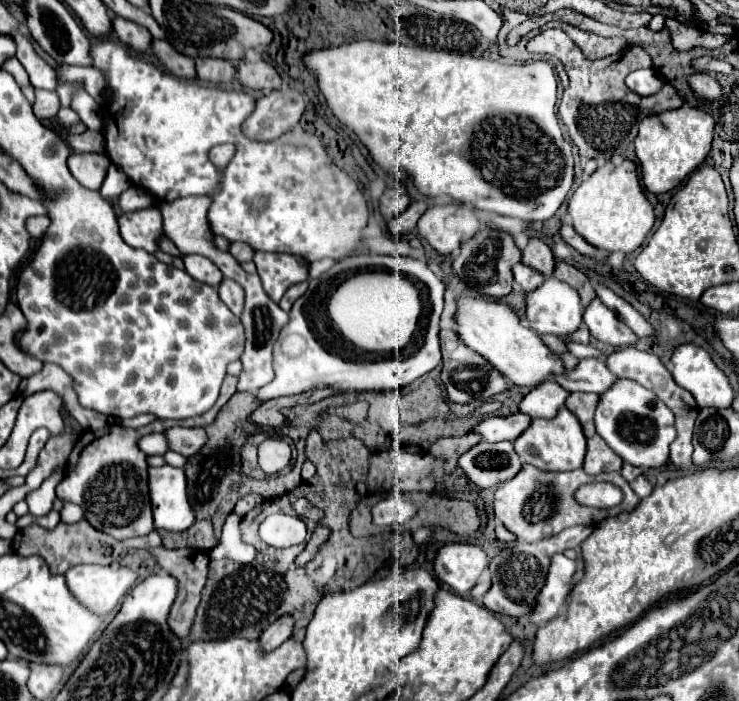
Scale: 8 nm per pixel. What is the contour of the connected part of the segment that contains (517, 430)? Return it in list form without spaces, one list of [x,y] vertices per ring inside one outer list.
[[[516,412],[512,416],[496,416],[496,418],[484,418],[474,430],[478,434],[482,434],[488,442],[500,442],[500,440],[510,440],[514,442],[528,426],[530,426],[532,418]]]

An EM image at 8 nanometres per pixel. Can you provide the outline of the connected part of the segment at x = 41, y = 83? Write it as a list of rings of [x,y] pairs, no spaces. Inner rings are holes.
[[[12,30],[10,36],[18,42],[16,58],[20,60],[20,64],[28,72],[32,86],[34,88],[44,88],[44,90],[56,90],[58,88],[56,72],[42,56],[38,56],[38,52],[32,46],[32,40],[28,36],[24,36],[22,32],[18,32],[18,30]]]

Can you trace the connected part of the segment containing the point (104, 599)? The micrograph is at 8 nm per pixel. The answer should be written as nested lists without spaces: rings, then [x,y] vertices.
[[[82,564],[66,572],[70,592],[92,612],[106,616],[116,610],[122,598],[138,582],[138,574],[126,566]]]

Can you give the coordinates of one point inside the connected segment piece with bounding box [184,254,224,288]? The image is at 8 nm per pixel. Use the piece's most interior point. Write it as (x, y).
(202, 269)

